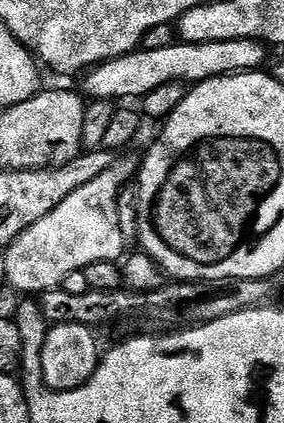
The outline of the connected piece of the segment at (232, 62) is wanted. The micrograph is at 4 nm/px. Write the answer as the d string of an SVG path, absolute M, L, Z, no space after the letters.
M254 39L244 41L208 41L207 43L183 43L175 41L168 49L148 49L131 51L130 54L99 63L81 76L83 96L91 100L118 99L141 100L143 95L160 89L160 85L185 83L197 85L209 79L219 79L225 75L241 75L247 71L265 68L267 44Z

